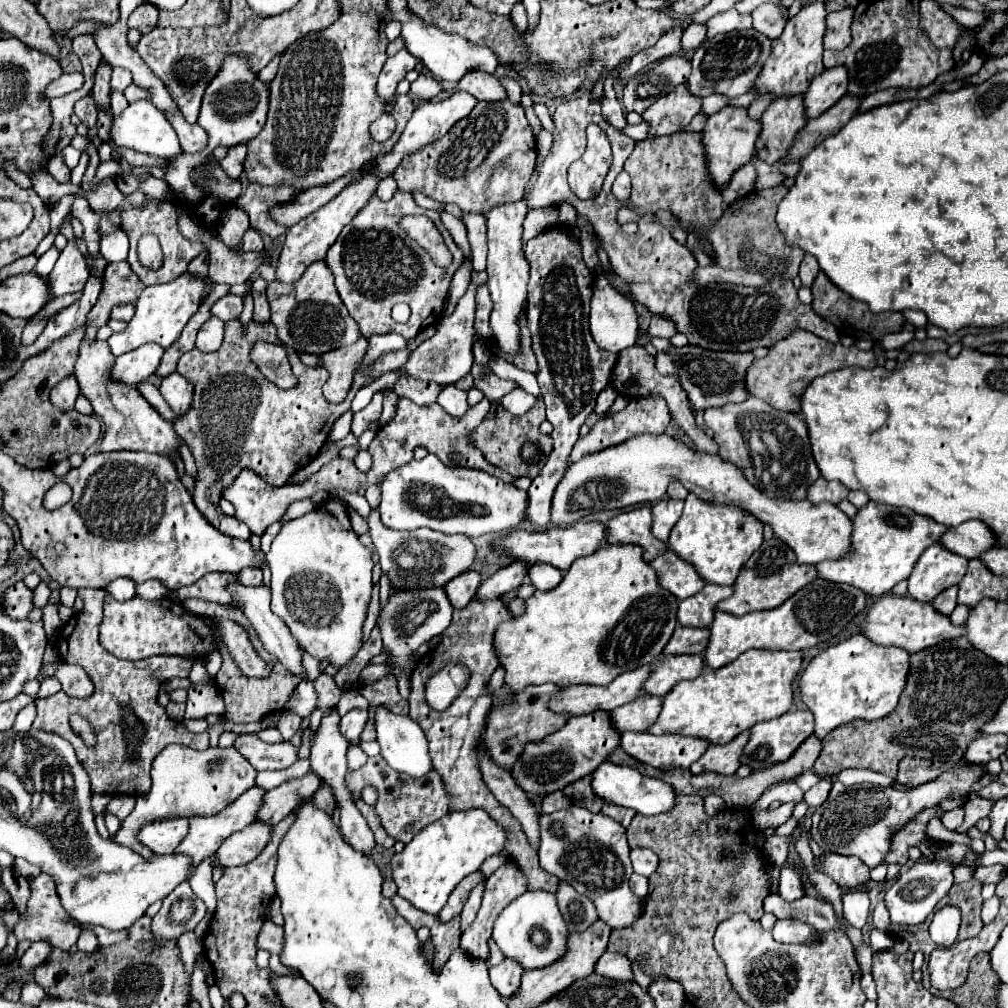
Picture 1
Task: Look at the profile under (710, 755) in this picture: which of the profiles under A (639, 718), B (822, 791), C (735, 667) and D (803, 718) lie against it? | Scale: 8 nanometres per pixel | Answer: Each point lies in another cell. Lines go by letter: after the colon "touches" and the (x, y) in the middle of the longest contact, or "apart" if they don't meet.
A: apart
B: apart
C: touches (731, 740)
D: touches (744, 746)

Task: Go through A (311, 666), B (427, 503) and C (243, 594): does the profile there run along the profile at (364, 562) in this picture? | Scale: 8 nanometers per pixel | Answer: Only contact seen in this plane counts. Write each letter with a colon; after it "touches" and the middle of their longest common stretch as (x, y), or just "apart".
A: touches (310, 655)
B: apart
C: touches (282, 619)

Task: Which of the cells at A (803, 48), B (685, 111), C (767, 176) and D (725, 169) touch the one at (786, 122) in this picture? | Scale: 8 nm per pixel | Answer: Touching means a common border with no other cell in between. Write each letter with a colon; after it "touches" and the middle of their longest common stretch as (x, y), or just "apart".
A: touches (788, 96)
B: apart
C: touches (763, 161)
D: touches (756, 139)

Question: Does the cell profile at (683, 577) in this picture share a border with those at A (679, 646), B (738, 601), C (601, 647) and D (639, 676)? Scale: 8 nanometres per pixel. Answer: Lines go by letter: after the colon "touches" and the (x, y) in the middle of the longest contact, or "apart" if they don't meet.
A: apart
B: apart
C: touches (659, 584)
D: apart

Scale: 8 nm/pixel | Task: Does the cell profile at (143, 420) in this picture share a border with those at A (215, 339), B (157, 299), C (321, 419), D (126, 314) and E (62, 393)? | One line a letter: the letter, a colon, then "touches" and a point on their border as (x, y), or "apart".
A: apart
B: touches (110, 349)
C: touches (176, 432)
D: apart
E: touches (77, 382)

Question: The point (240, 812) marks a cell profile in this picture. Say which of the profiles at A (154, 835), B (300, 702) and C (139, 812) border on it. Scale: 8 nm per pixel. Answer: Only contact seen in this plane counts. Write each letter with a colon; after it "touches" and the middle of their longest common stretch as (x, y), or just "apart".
A: touches (183, 836)
B: apart
C: touches (223, 808)

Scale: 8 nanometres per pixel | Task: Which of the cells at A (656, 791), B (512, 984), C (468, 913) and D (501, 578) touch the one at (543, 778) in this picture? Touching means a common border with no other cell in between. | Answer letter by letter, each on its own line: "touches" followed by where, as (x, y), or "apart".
A: touches (597, 766)
B: apart
C: apart
D: apart

